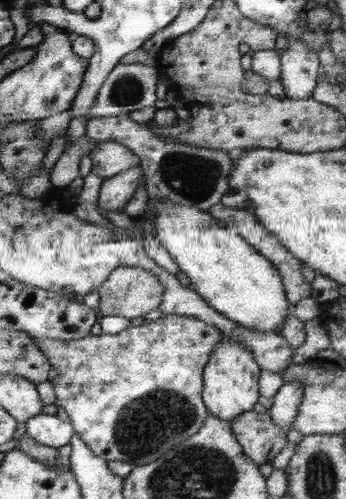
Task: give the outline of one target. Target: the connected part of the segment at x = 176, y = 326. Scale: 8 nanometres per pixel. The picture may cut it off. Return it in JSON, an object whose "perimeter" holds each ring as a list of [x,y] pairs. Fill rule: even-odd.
{"perimeter":[[[161,314],[155,320],[146,320],[139,326],[127,326],[123,331],[115,335],[101,333],[99,335],[90,334],[71,341],[50,340],[45,338],[36,338],[34,344],[45,354],[51,368],[55,369],[56,376],[51,379],[51,384],[55,394],[54,405],[61,406],[66,412],[68,421],[72,425],[74,434],[92,451],[95,457],[108,461],[122,461],[130,466],[137,467],[145,465],[150,461],[155,461],[169,449],[182,443],[187,438],[194,436],[202,427],[204,420],[209,415],[209,411],[202,402],[202,388],[204,386],[202,373],[205,365],[208,363],[212,351],[216,345],[222,341],[222,332],[215,329],[215,326],[208,322],[199,321],[198,318],[178,316],[175,314]]]}

